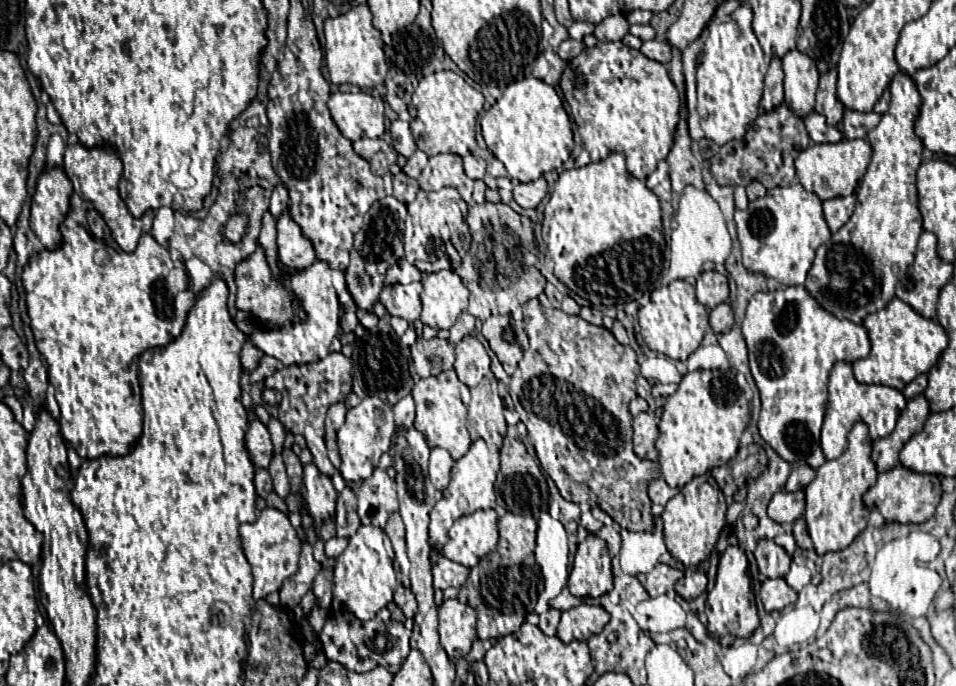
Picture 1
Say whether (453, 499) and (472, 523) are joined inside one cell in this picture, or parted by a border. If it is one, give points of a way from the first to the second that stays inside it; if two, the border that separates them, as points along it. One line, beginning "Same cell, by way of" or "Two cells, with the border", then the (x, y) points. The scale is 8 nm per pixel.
Two cells, with the border (441, 552), (443, 546), (448, 542), (449, 530), (457, 518), (472, 514), (477, 510), (495, 509)

